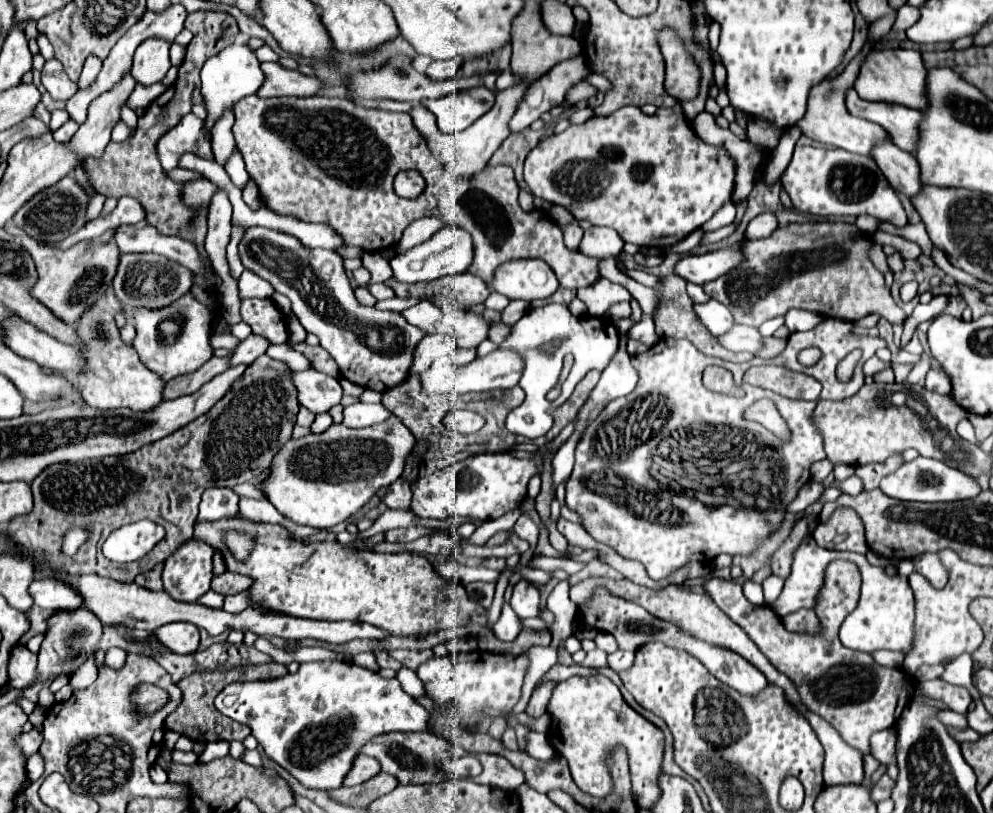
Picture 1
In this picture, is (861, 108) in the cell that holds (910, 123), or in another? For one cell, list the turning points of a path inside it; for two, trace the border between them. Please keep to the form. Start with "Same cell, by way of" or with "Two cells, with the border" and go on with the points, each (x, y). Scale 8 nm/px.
Same cell, by way of (886, 112)

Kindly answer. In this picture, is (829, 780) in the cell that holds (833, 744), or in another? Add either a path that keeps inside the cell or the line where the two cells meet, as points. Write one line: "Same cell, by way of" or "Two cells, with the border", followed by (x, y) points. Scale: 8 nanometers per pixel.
Same cell, by way of (834, 762)

